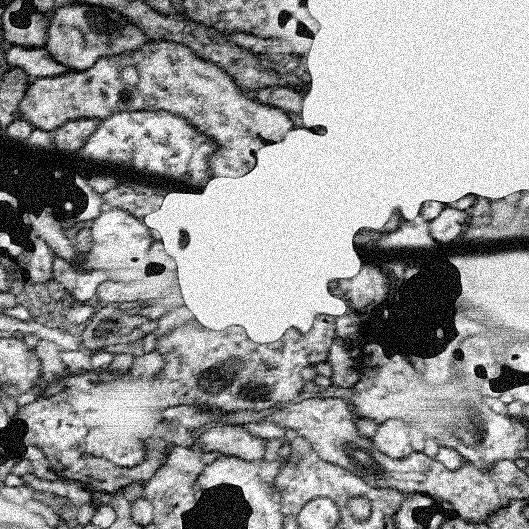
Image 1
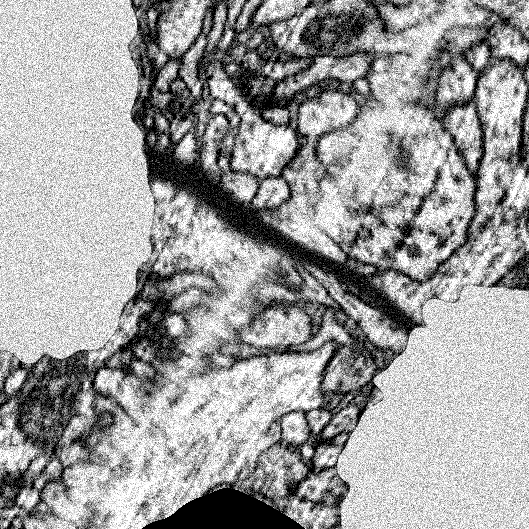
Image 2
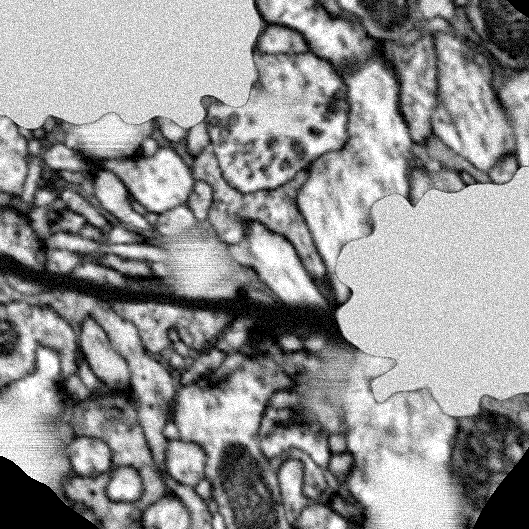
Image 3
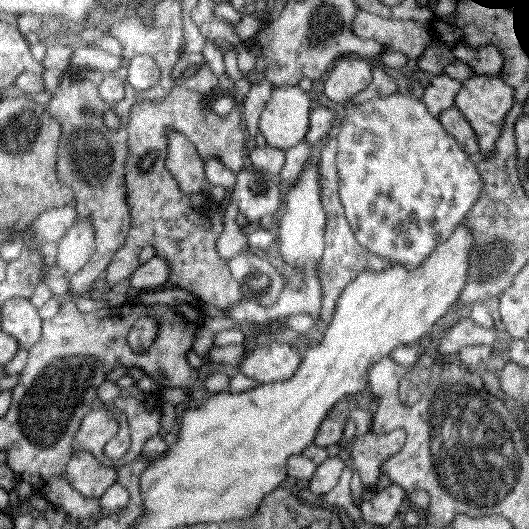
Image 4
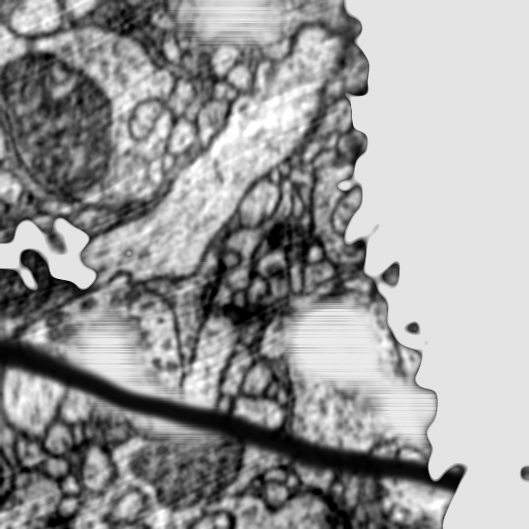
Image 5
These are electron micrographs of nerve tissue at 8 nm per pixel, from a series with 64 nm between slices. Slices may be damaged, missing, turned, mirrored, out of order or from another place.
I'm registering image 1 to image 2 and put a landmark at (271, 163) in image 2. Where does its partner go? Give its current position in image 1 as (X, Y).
(136, 234)

